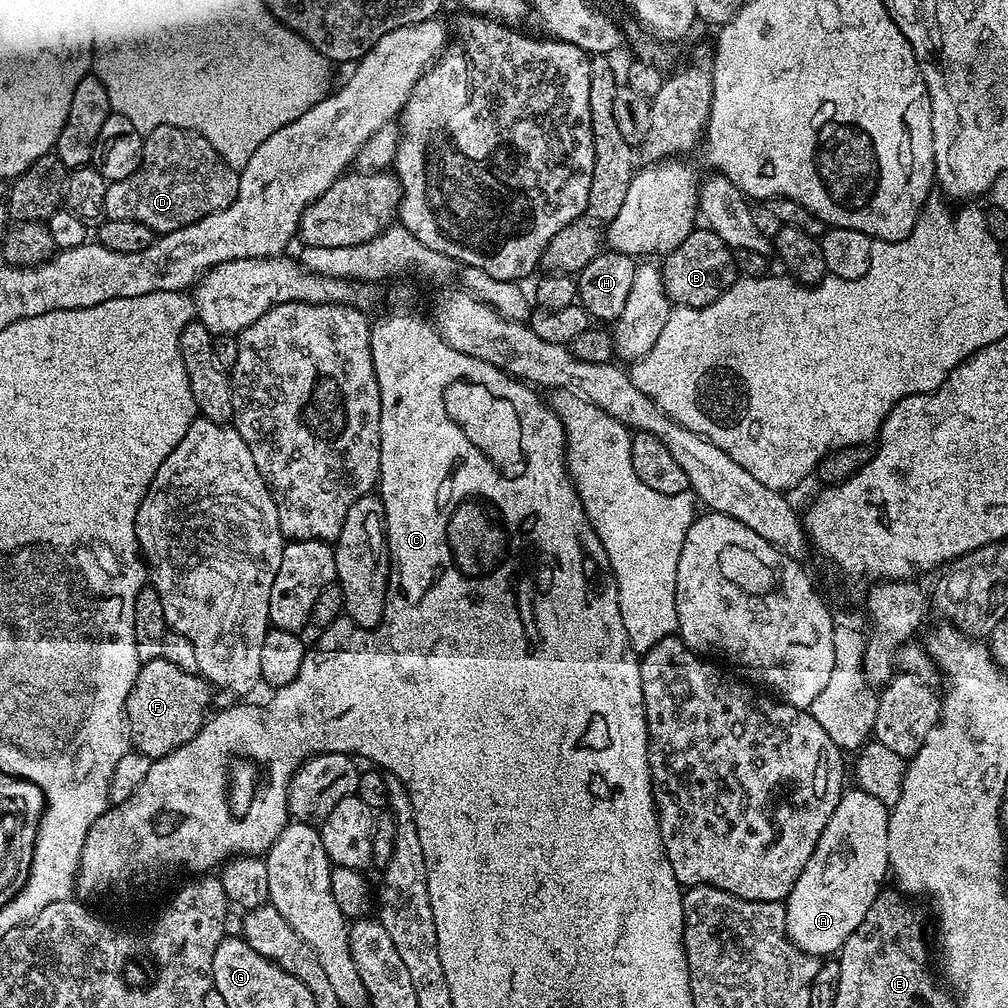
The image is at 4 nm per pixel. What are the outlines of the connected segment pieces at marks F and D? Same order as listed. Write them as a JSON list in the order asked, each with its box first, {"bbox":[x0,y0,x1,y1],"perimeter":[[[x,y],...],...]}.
[{"bbox":[124,660,214,758],"perimeter":[[[150,660],[141,663],[138,678],[126,698],[124,719],[131,747],[153,758],[165,756],[178,746],[186,746],[204,725],[214,692],[207,680],[195,672],[178,670],[174,662]]]},{"bbox":[106,128,240,234],"perimeter":[[[159,128],[147,133],[144,141],[144,160],[140,168],[125,180],[113,180],[106,190],[106,217],[109,220],[129,220],[142,222],[150,226],[154,234],[173,232],[198,223],[215,212],[224,212],[238,198],[240,174],[231,168],[220,155],[213,150],[206,138],[194,132],[185,132],[183,128]]]}]

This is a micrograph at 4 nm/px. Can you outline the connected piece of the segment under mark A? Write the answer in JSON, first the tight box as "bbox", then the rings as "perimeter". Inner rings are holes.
{"bbox":[784,786,890,958],"perimeter":[[[855,786],[840,797],[814,854],[798,874],[798,882],[794,882],[784,904],[785,933],[801,952],[821,958],[839,953],[846,938],[858,930],[866,910],[881,895],[884,876],[886,880],[890,872],[886,846],[889,811],[889,805]]]}

